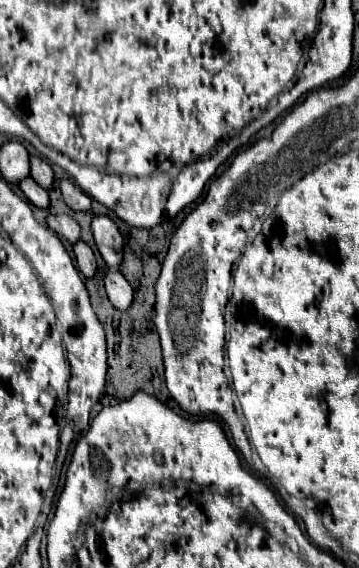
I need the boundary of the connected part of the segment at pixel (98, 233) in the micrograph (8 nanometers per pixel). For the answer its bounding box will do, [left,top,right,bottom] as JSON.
[91,215,123,269]

